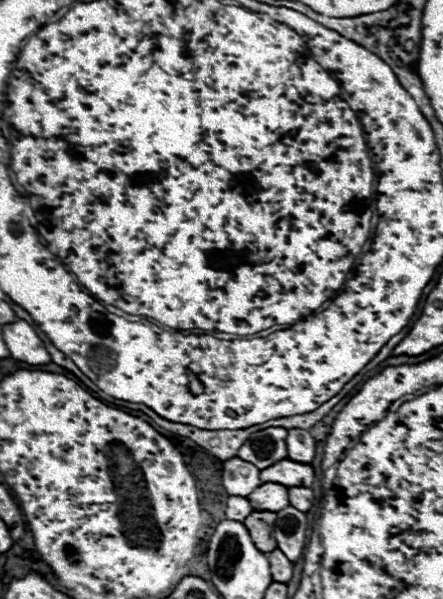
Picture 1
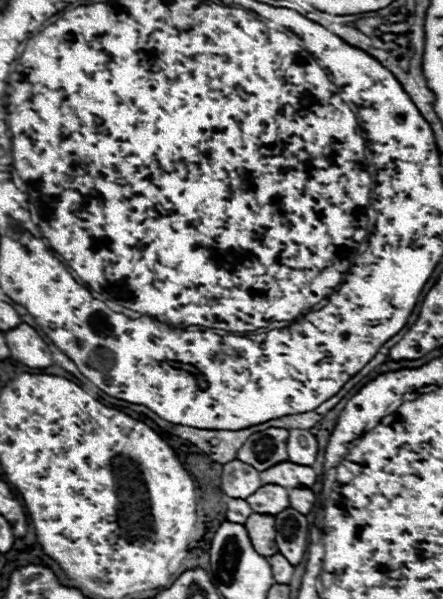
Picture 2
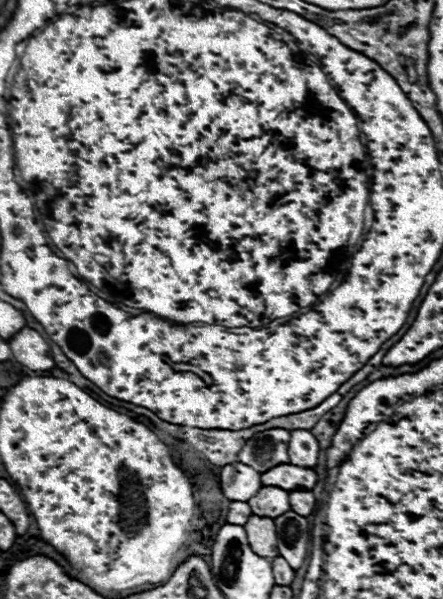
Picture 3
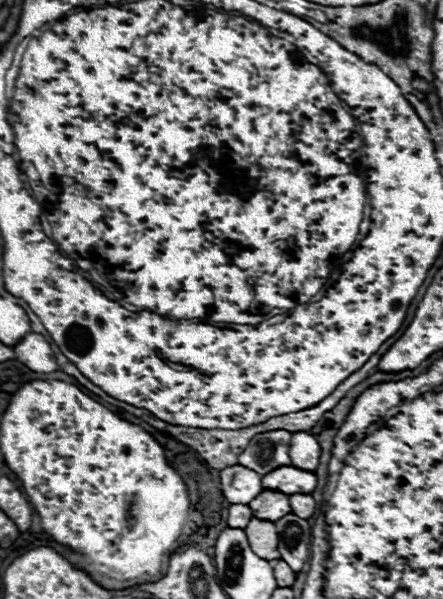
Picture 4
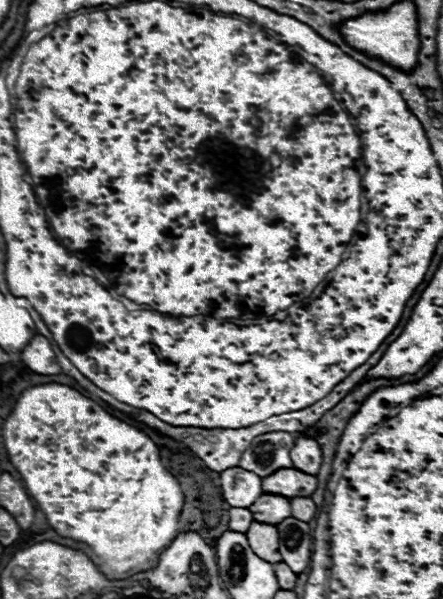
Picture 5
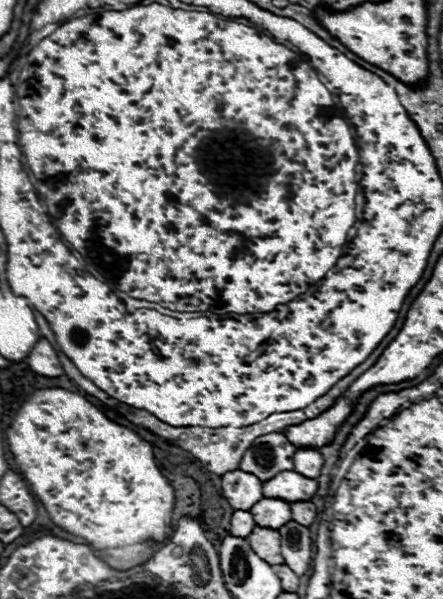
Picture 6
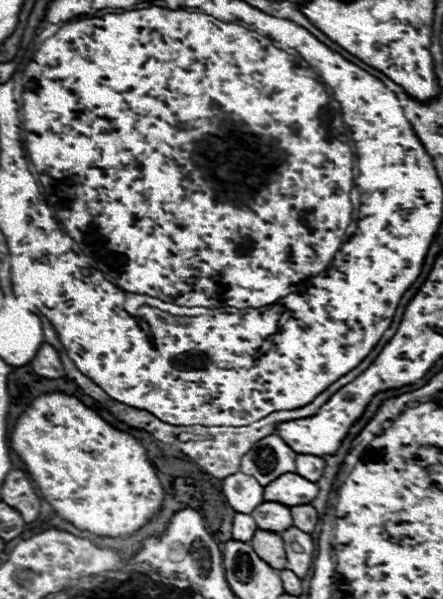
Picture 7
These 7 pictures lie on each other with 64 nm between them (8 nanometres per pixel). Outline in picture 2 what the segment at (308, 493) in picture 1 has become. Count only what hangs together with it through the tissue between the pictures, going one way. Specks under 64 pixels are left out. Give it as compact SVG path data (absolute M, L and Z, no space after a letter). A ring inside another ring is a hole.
M290 488L288 490L290 494L290 506L294 506L294 510L302 512L302 514L308 514L314 506L314 492L310 488Z

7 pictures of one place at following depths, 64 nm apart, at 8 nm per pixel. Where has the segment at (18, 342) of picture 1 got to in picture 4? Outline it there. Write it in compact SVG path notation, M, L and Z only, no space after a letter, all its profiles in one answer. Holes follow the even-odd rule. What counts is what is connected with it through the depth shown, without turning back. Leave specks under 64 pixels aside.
M30 332L16 348L16 360L26 364L32 372L56 372L58 364L54 360L52 348L42 334Z

